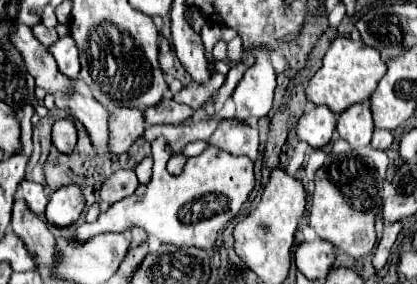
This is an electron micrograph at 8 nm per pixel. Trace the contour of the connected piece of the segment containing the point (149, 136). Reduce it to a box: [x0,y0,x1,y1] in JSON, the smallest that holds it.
[143,118,217,154]

